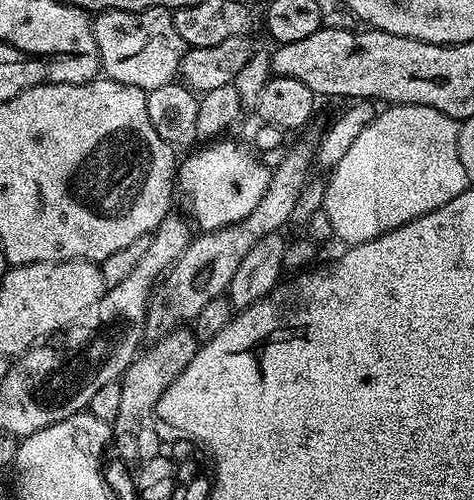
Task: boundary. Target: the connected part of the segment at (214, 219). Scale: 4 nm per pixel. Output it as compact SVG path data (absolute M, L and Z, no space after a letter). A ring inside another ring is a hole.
M227 138L212 142L212 147L189 156L177 167L178 194L191 202L190 218L193 223L195 218L194 226L199 226L198 230L203 233L220 231L249 217L249 213L257 209L261 197L265 197L265 189L271 180L269 167L259 160L262 158L248 144L247 148L245 144Z

